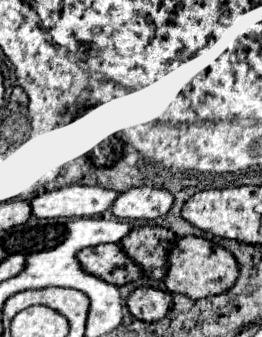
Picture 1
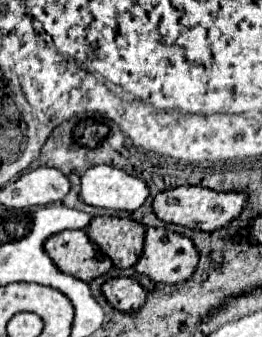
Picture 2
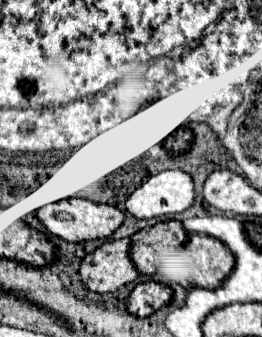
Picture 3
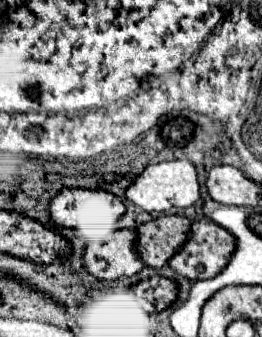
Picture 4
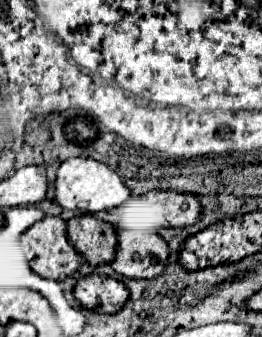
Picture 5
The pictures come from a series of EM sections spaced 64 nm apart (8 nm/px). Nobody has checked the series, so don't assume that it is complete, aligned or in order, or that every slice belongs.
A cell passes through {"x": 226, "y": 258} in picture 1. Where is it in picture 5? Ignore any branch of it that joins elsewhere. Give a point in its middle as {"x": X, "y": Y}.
{"x": 139, "y": 256}

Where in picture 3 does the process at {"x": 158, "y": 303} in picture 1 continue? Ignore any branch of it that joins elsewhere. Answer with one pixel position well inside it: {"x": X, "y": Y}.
{"x": 147, "y": 298}

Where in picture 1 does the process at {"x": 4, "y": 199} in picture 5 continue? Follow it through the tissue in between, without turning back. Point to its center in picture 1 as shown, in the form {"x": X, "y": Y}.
{"x": 73, "y": 202}

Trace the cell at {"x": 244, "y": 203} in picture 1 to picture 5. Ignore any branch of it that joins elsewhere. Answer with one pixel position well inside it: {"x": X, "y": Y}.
{"x": 172, "y": 208}

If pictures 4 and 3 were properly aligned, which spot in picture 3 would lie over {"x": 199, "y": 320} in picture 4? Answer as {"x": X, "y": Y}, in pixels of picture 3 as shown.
{"x": 207, "y": 333}

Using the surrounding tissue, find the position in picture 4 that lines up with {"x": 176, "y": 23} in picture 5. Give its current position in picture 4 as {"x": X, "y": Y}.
{"x": 85, "y": 23}

